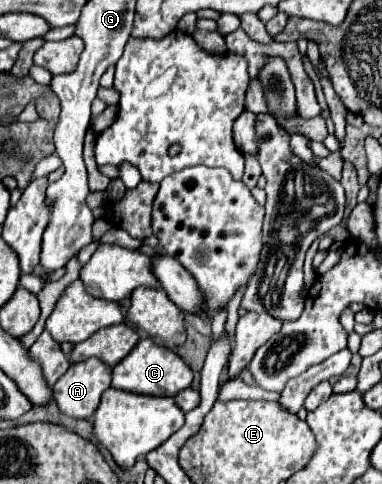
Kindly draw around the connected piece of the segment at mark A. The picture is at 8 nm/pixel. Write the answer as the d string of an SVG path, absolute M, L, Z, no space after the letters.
M97 358L71 364L55 382L53 396L61 414L71 418L91 418L101 394L111 386L111 370Z

